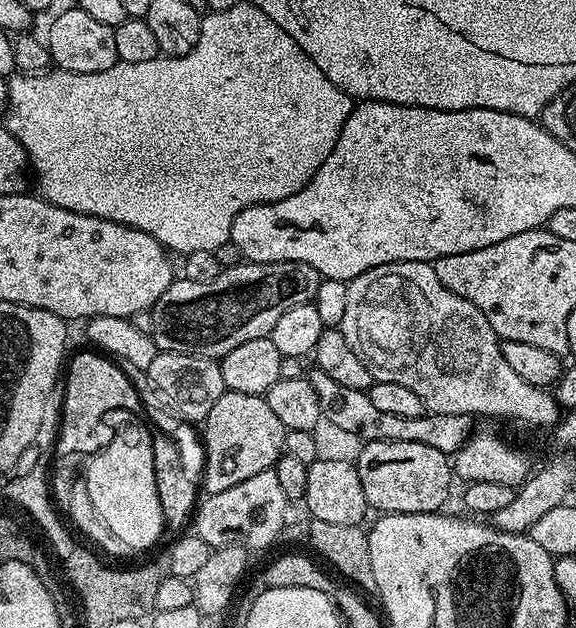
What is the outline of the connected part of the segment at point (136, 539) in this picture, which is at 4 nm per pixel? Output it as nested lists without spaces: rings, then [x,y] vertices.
[[[125,431],[117,437],[117,442],[111,443],[96,461],[86,462],[85,480],[89,487],[89,499],[93,499],[93,507],[97,507],[97,515],[105,519],[109,531],[125,543],[128,550],[147,549],[159,541],[159,536],[165,533],[161,499],[158,495],[158,483],[154,469],[154,436],[145,435],[141,431]]]

